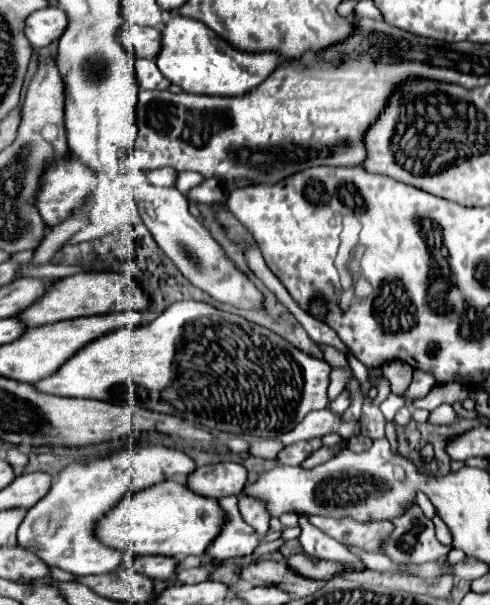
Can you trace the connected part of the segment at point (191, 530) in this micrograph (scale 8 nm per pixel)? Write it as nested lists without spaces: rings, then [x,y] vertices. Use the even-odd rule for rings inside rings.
[[[164,481],[156,483],[144,491],[138,491],[136,495],[128,495],[120,501],[118,507],[114,507],[96,529],[96,535],[100,535],[102,543],[108,543],[110,547],[116,547],[126,553],[138,553],[138,555],[172,555],[172,557],[188,557],[188,555],[204,555],[206,549],[212,545],[212,541],[220,535],[226,521],[224,509],[218,505],[218,499],[204,497],[194,493],[188,485],[176,483],[176,481]]]

